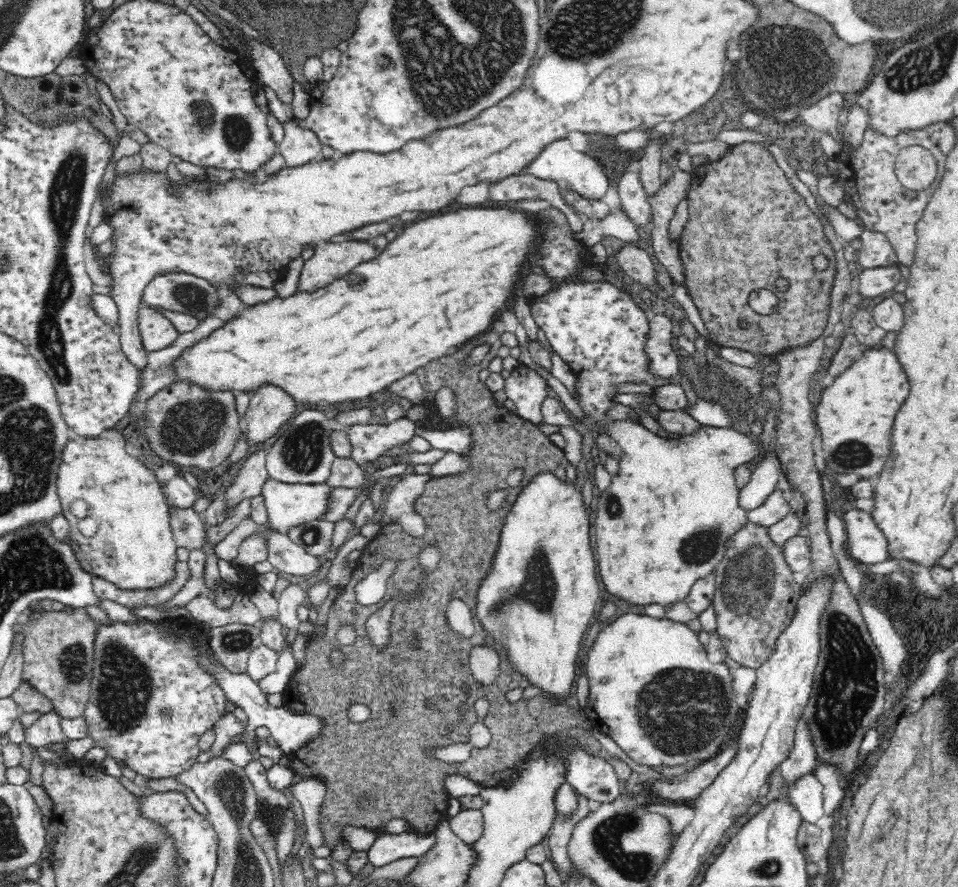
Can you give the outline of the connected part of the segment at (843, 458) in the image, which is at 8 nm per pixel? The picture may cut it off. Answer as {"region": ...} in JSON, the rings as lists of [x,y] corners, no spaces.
{"region":[[[882,347],[878,349],[865,348],[863,354],[848,368],[842,376],[836,378],[832,386],[824,390],[822,402],[818,406],[818,414],[815,413],[815,422],[822,434],[822,442],[818,446],[823,448],[828,456],[826,463],[838,474],[858,474],[864,479],[875,479],[886,466],[886,460],[892,452],[894,444],[894,420],[904,402],[910,396],[910,380],[908,373],[902,365],[894,349]]]}

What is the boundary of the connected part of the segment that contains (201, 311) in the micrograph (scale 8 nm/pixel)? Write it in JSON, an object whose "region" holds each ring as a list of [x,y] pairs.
{"region":[[[186,272],[152,278],[143,290],[145,306],[153,309],[160,307],[170,312],[182,312],[198,320],[213,318],[216,310],[221,307],[222,300],[214,282]]]}

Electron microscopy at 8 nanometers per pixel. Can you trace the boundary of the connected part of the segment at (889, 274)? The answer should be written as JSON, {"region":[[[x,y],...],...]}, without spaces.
{"region":[[[898,262],[876,267],[870,269],[864,269],[859,274],[858,292],[862,294],[864,298],[874,298],[880,296],[880,294],[886,294],[894,289],[896,284],[900,284],[904,278],[900,273],[900,265]]]}

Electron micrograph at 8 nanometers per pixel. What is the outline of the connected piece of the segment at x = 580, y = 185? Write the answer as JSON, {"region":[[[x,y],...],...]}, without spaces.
{"region":[[[558,138],[558,140],[545,144],[544,148],[541,148],[533,159],[523,166],[523,170],[527,175],[558,182],[562,187],[576,191],[584,198],[605,200],[614,193],[609,185],[609,175],[603,167],[586,152],[574,150],[566,138]]]}

